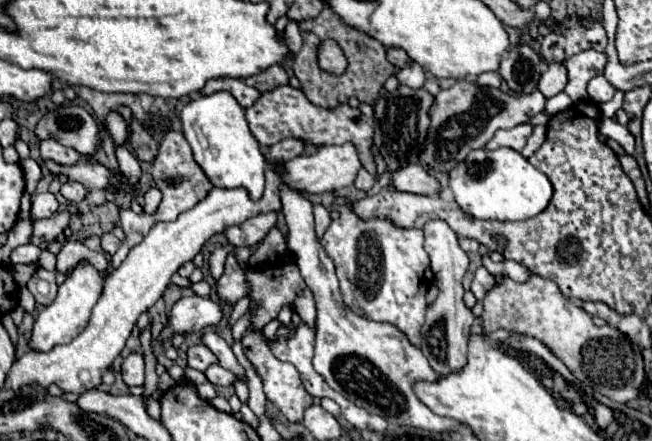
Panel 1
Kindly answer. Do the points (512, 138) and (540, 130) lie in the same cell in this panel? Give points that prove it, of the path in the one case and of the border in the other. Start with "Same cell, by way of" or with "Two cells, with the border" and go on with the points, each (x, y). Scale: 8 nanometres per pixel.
Two cells, with the border (520, 152), (524, 148), (524, 145), (526, 144), (528, 137), (532, 134), (533, 126)

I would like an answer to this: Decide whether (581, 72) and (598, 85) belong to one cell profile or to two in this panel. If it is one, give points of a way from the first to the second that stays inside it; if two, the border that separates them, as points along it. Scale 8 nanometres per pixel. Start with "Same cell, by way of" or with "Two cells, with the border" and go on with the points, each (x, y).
Two cells, with the border (590, 100), (591, 98), (587, 93), (587, 84), (590, 81), (590, 79), (594, 77), (594, 75), (603, 73)

